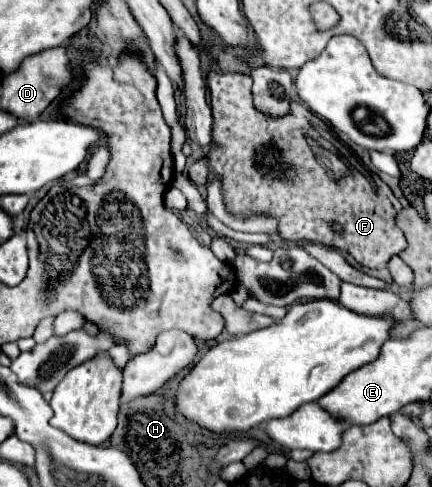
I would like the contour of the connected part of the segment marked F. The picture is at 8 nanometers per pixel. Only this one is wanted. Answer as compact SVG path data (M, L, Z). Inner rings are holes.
M208 73L206 85L212 93L212 149L206 157L198 159L190 169L188 177L196 185L208 183L212 177L220 177L224 189L224 203L230 213L240 217L250 217L252 213L268 213L278 219L278 235L284 241L310 241L326 247L334 247L350 253L360 265L376 269L388 263L394 255L400 255L406 249L404 233L396 225L396 211L400 203L394 195L376 191L372 183L362 175L354 173L352 177L344 177L340 181L328 179L326 171L314 159L312 149L304 139L304 125L308 123L306 113L302 111L302 103L292 103L290 113L282 117L270 117L254 107L252 101L252 79L244 73ZM328 223L338 223L342 231L334 231Z

